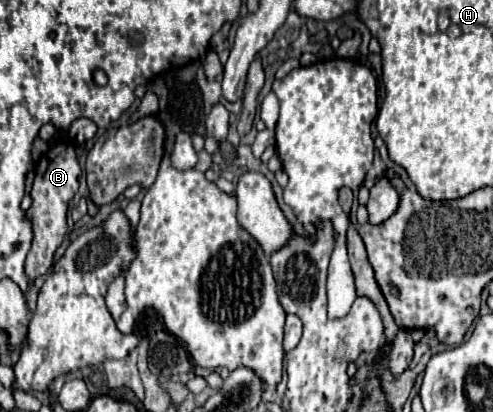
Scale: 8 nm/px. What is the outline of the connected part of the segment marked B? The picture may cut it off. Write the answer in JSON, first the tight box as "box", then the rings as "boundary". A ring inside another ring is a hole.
{"box":[25,143,81,281],"boundary":[[[59,143],[51,147],[47,151],[47,157],[43,157],[37,167],[33,189],[31,189],[33,205],[27,211],[27,219],[31,221],[33,233],[35,233],[33,243],[31,243],[31,253],[27,255],[27,261],[25,261],[25,273],[29,281],[45,275],[53,263],[53,255],[67,233],[69,201],[79,189],[79,177],[81,177],[81,167],[79,167],[75,149],[69,143]]]}

